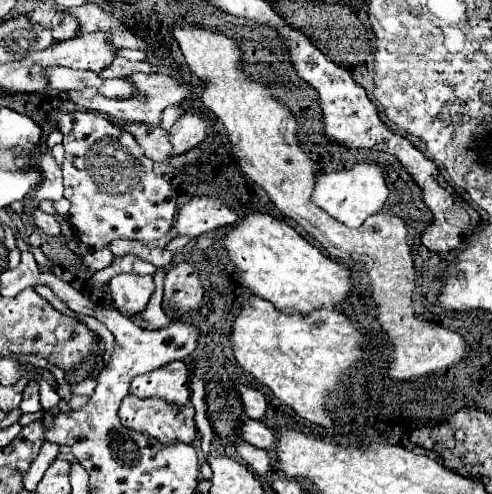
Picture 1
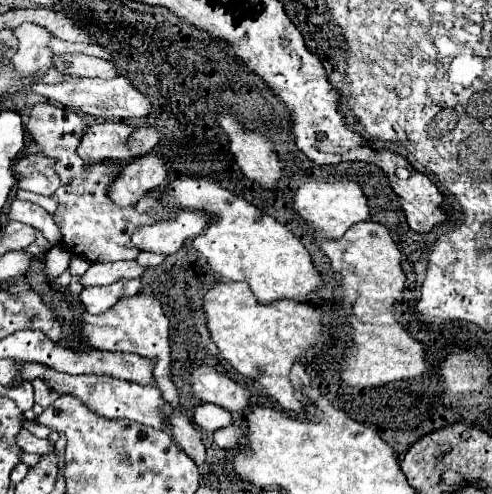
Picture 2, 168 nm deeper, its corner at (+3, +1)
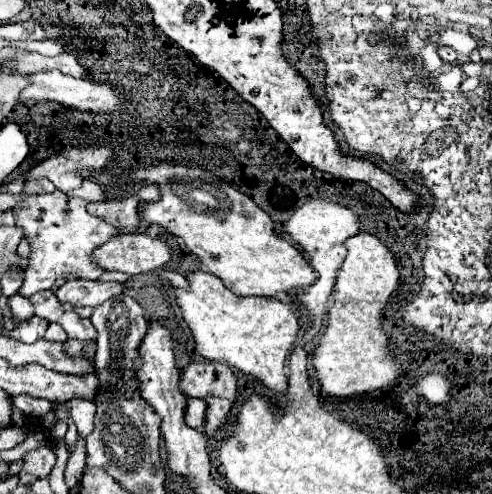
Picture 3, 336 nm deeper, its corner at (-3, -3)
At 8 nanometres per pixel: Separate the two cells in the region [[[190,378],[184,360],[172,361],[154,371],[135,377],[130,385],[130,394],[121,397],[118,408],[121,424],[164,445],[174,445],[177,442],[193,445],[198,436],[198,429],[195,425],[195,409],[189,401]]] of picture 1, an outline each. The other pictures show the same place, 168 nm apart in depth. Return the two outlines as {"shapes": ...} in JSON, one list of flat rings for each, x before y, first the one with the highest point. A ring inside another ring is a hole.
{"shapes":[[[184,360,172,361,135,377,130,385,130,394,141,399,160,399,170,406,183,407,191,399,190,378]],[[126,394,121,397,118,417,124,427,142,433,150,439,156,439,164,445,174,445,177,442,193,445,198,436,198,429,195,425,195,409,191,402,183,407,177,407,165,404,160,399,141,399,133,394]]]}

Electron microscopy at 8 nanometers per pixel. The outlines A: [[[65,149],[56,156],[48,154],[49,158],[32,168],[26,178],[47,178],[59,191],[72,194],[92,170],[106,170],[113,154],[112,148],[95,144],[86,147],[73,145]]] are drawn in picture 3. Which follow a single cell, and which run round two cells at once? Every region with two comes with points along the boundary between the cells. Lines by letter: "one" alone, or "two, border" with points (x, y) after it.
A: one

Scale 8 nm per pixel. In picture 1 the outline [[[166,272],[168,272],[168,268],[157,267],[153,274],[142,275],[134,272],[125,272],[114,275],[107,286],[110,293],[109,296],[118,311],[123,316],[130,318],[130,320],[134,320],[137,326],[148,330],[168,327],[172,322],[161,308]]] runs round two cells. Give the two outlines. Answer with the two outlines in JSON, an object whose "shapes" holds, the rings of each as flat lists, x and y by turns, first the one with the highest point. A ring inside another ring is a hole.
{"shapes":[[[157,267,156,271,153,272,155,289,151,298,149,298,145,310,141,311,136,317,138,320,148,324,152,330,168,327,172,323,161,308,166,272,168,272,166,267]],[[119,273,110,279,107,288,109,296,123,316,134,320,134,323,141,328,151,329,148,324,136,317,145,310,155,289,152,274]]]}

